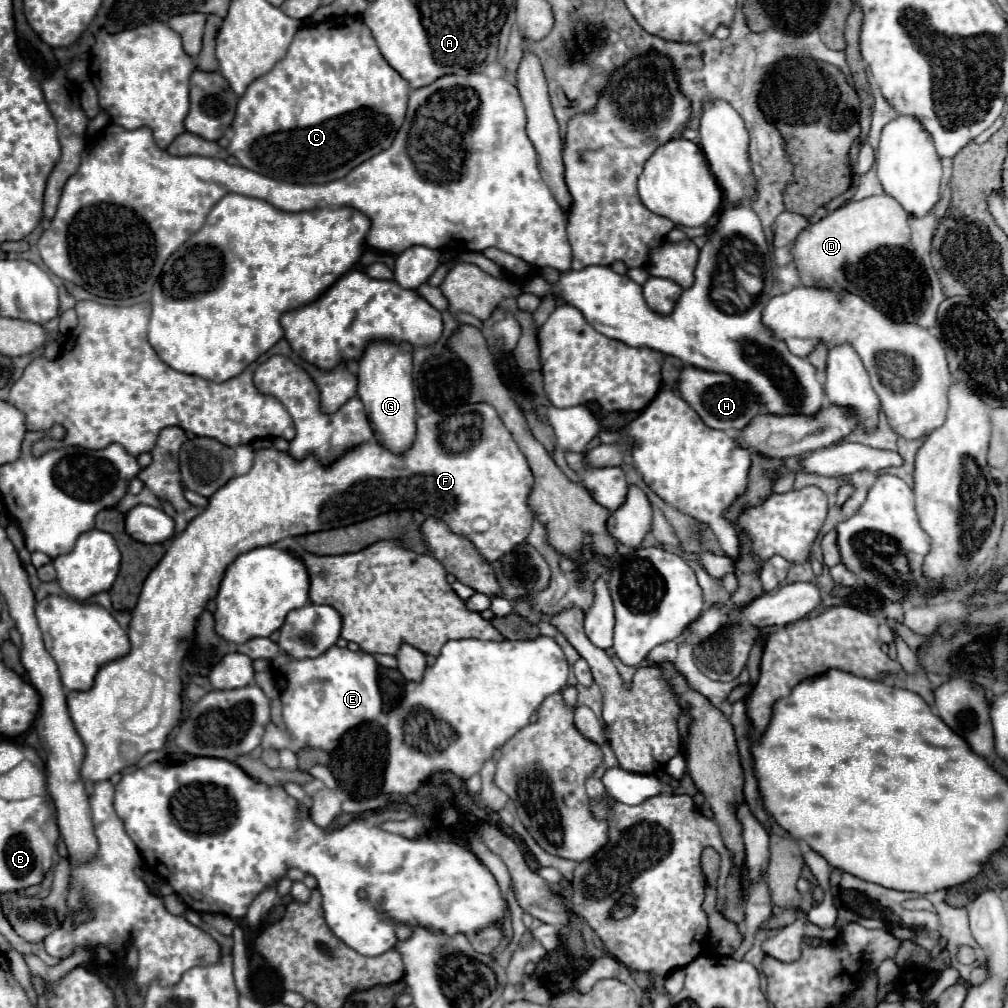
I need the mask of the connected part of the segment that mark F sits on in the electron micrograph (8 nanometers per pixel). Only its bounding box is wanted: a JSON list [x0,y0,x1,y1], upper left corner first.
[68,404,534,782]

